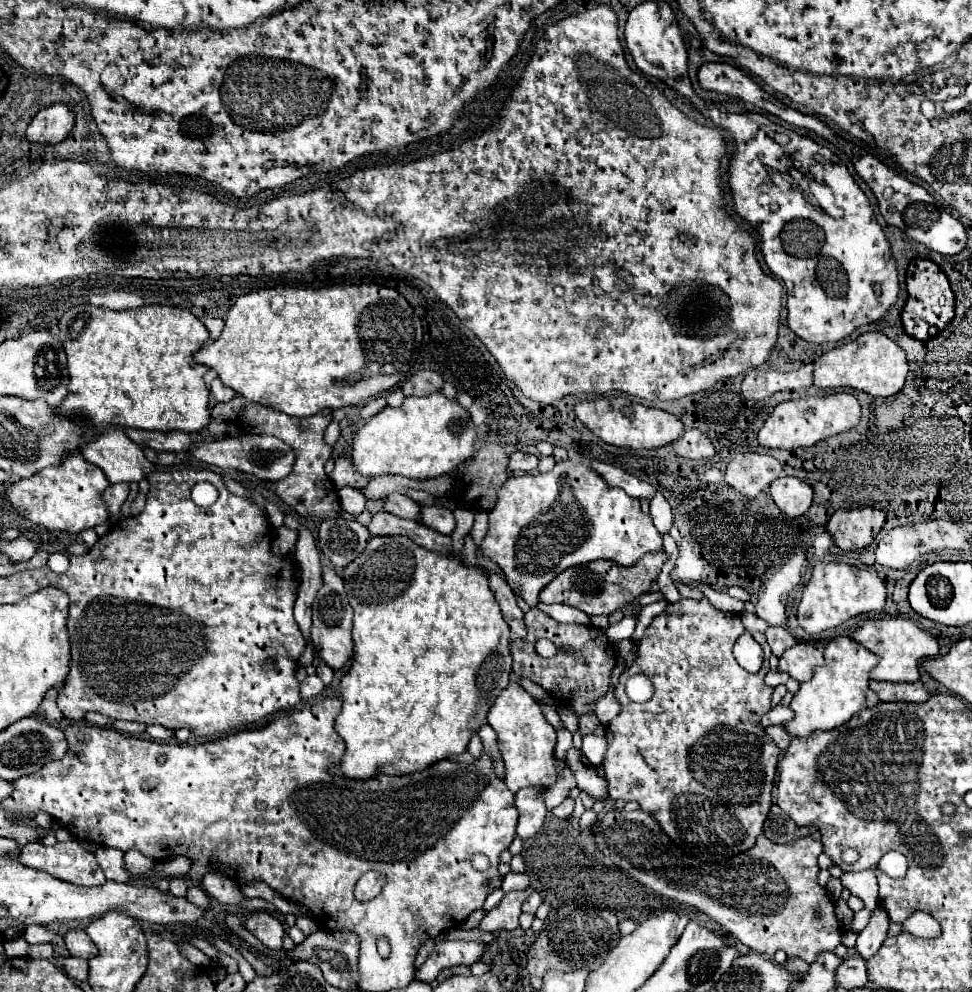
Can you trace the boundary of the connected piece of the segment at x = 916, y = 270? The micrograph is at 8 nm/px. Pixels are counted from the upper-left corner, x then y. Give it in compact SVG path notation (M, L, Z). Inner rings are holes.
M914 259L906 269L906 291L908 299L902 309L902 325L904 331L914 339L930 339L932 335L940 333L950 319L954 317L954 293L946 275L940 271L936 263L930 259Z

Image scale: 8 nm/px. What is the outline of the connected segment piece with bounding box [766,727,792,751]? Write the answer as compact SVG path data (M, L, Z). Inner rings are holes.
M768 727L768 729L766 729L766 733L774 739L774 743L776 743L782 751L786 751L786 747L788 747L788 745L790 745L790 741L792 741L790 733L788 733L788 731L784 731L782 727Z

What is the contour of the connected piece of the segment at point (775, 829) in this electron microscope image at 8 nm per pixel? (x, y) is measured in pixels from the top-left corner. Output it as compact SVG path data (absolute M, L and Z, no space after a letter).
M772 805L770 815L764 823L764 835L774 843L788 843L792 839L808 837L816 831L816 827L798 827L778 805Z

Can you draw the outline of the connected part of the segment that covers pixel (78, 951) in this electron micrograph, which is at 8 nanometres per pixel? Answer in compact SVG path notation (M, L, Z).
M72 929L64 935L64 943L70 951L72 957L82 957L82 959L94 959L98 955L96 945L92 939L84 933L84 929Z

